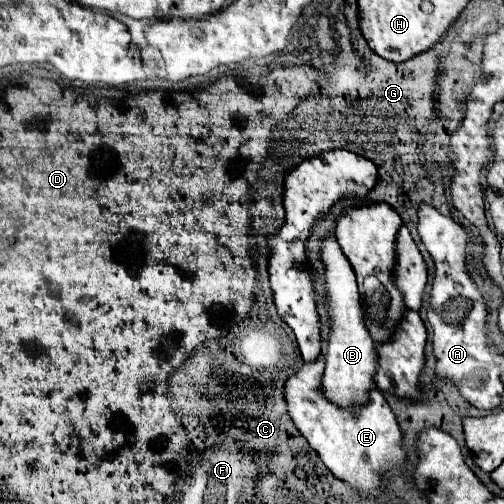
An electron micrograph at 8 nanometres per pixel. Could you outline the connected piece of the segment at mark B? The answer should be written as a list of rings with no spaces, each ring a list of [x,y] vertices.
[[[333,232],[323,236],[319,256],[325,266],[325,302],[327,302],[327,314],[331,320],[329,346],[325,354],[327,366],[323,374],[323,390],[325,390],[325,396],[341,408],[363,406],[367,402],[369,390],[375,388],[373,376],[377,370],[377,360],[375,360],[373,338],[369,336],[369,330],[365,328],[365,322],[363,322],[363,310],[361,310],[355,272]]]

